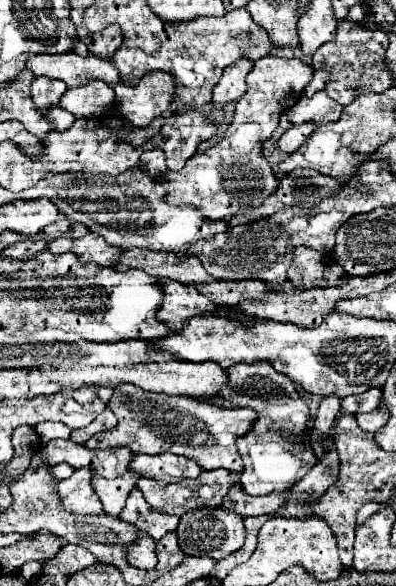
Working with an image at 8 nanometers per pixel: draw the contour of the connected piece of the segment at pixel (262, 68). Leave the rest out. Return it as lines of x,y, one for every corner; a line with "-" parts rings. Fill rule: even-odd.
266,56
254,62
252,72
246,76
248,90
236,102
236,112
232,124
226,130
226,136
208,152
194,154
189,158
184,170
168,170
161,178
162,185
169,188
173,195
168,196
168,202
172,198
172,202
193,205
205,218
229,223
240,214
240,208
234,202
263,203
269,194
274,194
278,180
270,162
264,158
262,144
272,138
280,116
296,102
296,98
302,96
304,88
312,80
312,74
314,70
296,58
286,60
278,56

